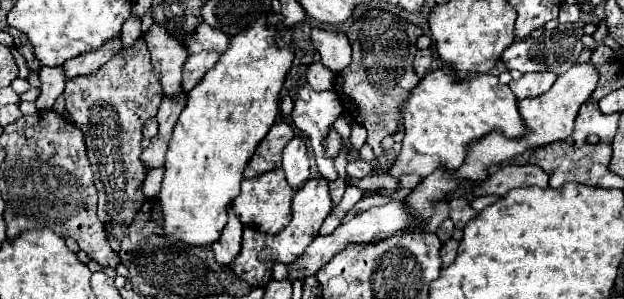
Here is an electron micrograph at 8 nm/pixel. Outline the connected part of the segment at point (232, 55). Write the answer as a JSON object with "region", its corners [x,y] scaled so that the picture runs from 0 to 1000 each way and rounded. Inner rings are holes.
{"region":[[[426,57],[404,70],[388,110],[369,124],[365,164],[353,184],[349,211],[330,237],[317,284],[301,311],[298,365],[292,371],[272,492],[266,512],[266,585],[260,605],[260,639],[253,652],[263,699],[263,766],[292,806],[304,806],[333,826],[353,793],[365,726],[365,679],[385,645],[388,572],[397,532],[407,518],[413,478],[426,458],[429,431],[439,418],[446,385],[449,304],[458,251],[468,224],[471,151],[446,157],[439,137],[439,90],[429,84]]]}

